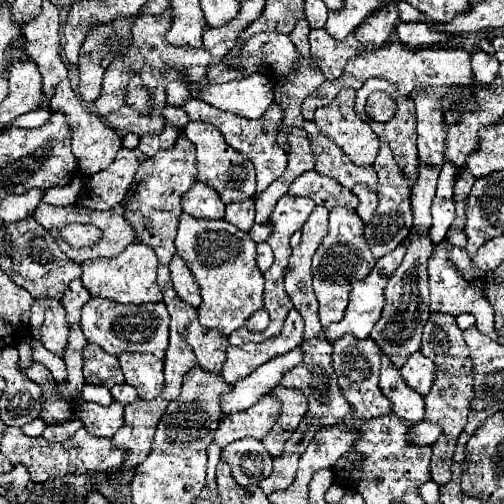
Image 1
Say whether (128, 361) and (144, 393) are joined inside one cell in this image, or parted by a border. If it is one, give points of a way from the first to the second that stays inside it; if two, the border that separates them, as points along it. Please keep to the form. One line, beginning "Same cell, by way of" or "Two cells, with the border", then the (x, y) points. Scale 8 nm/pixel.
Same cell, by way of (144, 372)

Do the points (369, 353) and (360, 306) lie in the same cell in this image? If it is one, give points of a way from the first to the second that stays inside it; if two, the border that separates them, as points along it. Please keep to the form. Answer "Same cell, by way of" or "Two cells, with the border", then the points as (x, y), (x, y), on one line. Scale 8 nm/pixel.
Two cells, with the border (333, 342), (346, 334), (353, 334), (359, 339), (370, 336)

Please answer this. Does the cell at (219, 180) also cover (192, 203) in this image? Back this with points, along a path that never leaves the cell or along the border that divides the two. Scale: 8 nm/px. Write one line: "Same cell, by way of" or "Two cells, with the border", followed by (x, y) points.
Two cells, with the border (196, 182), (200, 182), (200, 184), (210, 185), (214, 189), (214, 192), (216, 192), (216, 194), (219, 194), (220, 200), (226, 206)

